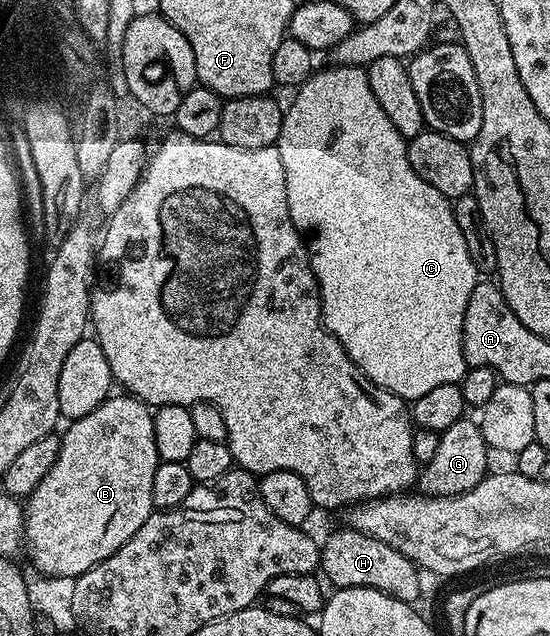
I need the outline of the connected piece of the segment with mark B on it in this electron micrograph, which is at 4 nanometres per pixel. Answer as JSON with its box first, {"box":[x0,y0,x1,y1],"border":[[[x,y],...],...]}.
{"box":[23,396,160,579],"border":[[[108,396],[100,406],[93,408],[93,412],[89,412],[89,416],[74,419],[68,425],[71,427],[65,432],[62,431],[57,464],[53,464],[53,468],[49,468],[49,476],[45,476],[45,480],[41,480],[41,484],[37,484],[35,491],[27,495],[25,499],[25,509],[23,511],[25,554],[27,550],[32,564],[39,569],[37,571],[40,575],[49,578],[67,577],[76,579],[80,574],[89,572],[89,568],[93,568],[97,564],[101,564],[101,560],[113,556],[113,552],[117,552],[117,548],[121,548],[121,544],[128,542],[133,536],[133,532],[137,532],[137,528],[141,528],[141,524],[145,524],[147,517],[153,513],[153,472],[157,472],[160,464],[157,456],[157,440],[153,440],[153,420],[155,416],[152,407],[141,401],[140,398],[134,396],[115,397]]]}

